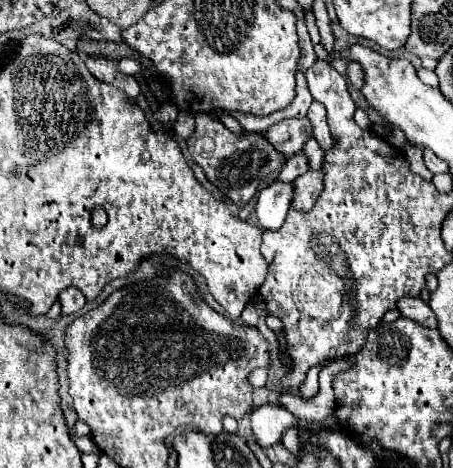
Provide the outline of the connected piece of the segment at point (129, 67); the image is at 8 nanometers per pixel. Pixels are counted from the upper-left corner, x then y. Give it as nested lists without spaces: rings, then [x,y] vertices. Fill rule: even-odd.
[[[122,58],[122,60],[118,60],[118,70],[132,76],[132,74],[140,72],[140,62],[134,58]]]

